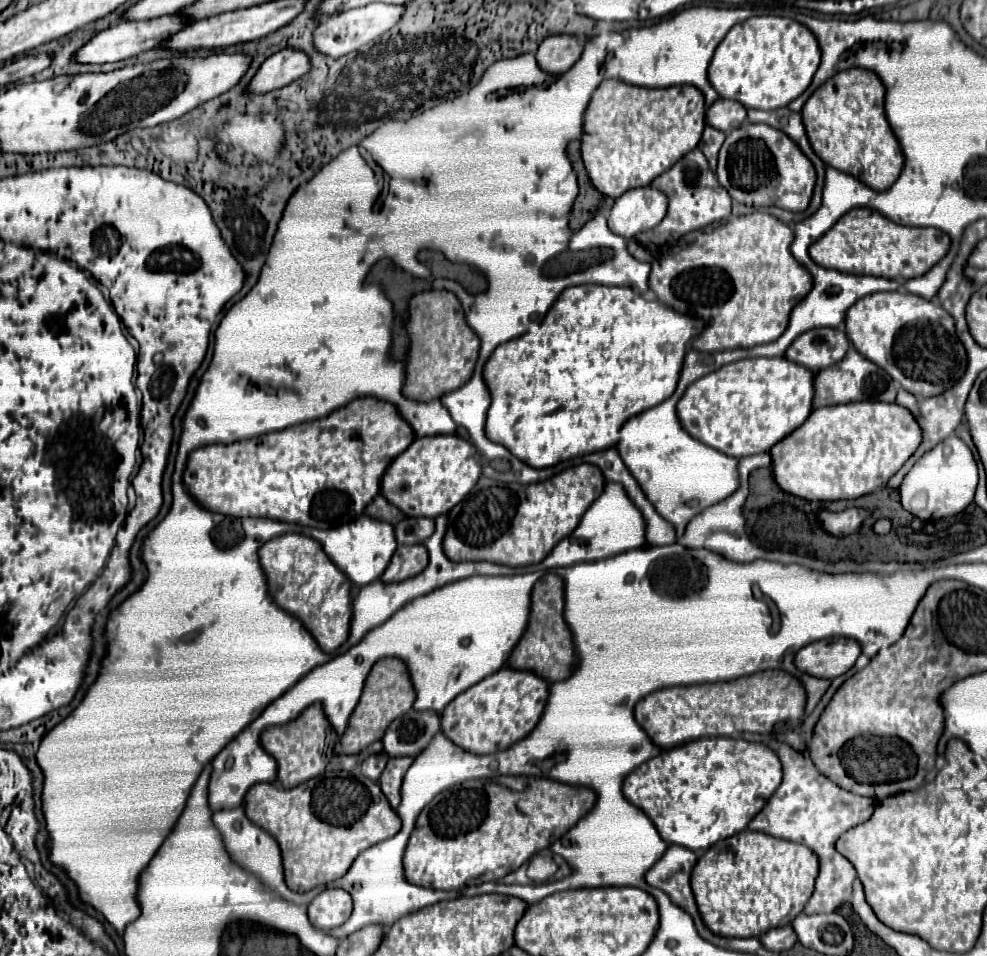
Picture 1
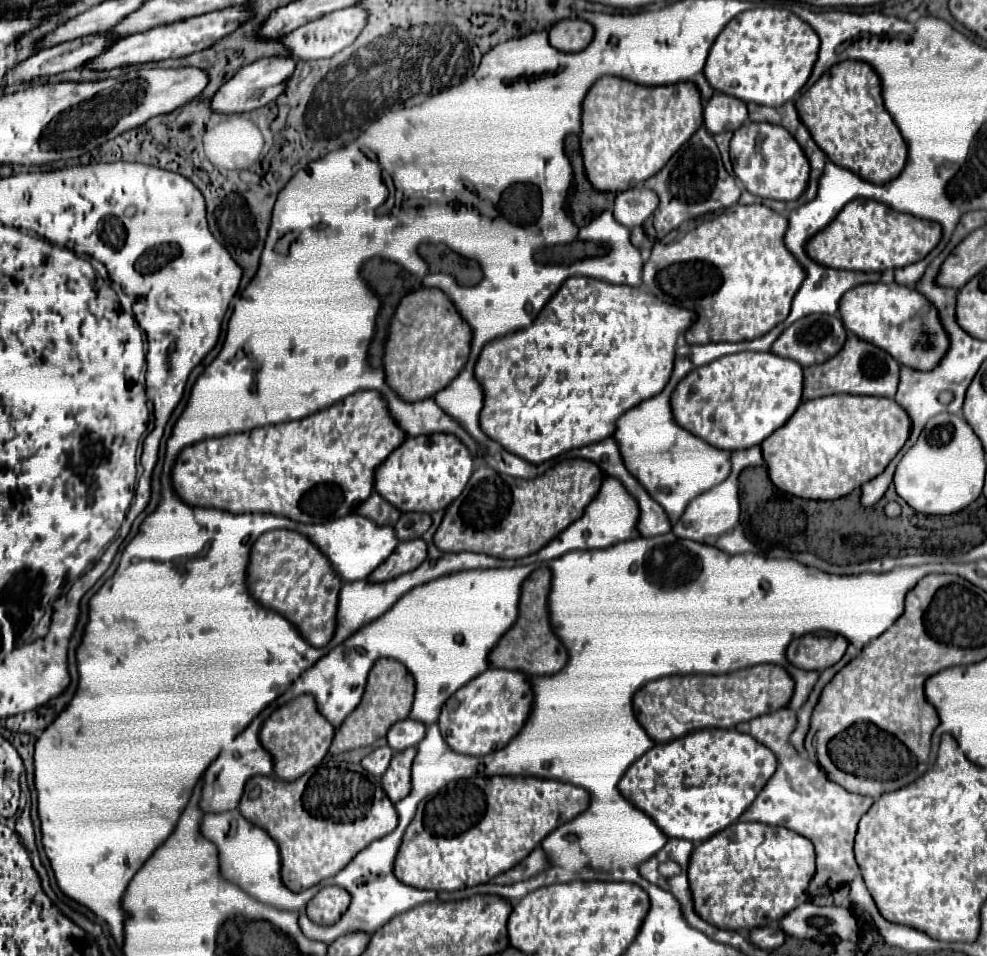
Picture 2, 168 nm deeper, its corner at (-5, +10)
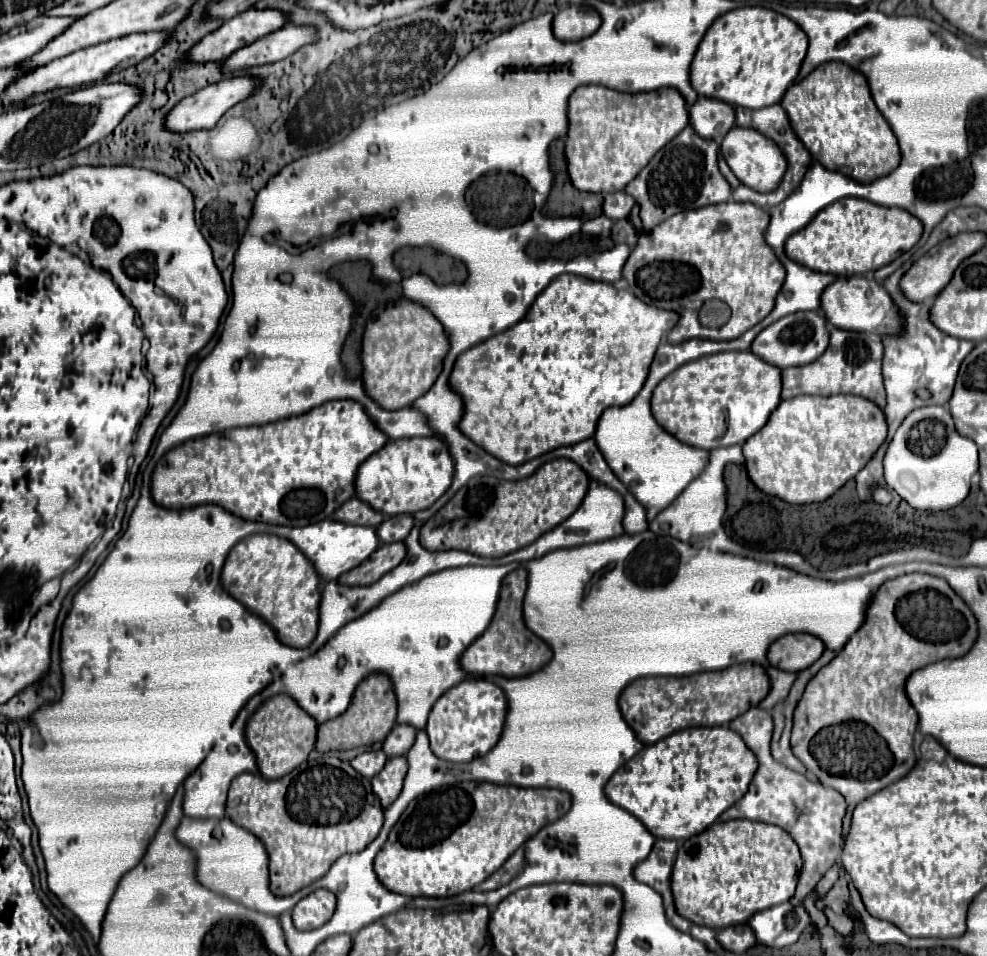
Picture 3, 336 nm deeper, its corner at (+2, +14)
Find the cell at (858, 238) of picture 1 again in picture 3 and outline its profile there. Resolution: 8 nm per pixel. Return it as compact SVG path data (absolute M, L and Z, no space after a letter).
M842 198L826 206L806 228L790 236L786 240L786 254L816 272L854 276L878 270L908 252L920 240L922 228L922 222L902 208L886 208L862 198Z

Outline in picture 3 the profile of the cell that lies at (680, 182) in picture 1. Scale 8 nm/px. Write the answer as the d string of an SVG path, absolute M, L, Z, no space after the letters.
M686 126L648 162L646 168L642 168L642 172L626 186L626 192L630 192L630 196L636 198L636 206L640 206L638 216L644 232L650 232L654 226L678 212L730 200L732 188L718 170L716 154L718 144L714 140L704 140L692 126Z

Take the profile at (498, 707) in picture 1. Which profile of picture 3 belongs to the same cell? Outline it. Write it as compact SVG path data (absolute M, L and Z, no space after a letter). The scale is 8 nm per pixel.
M476 678L462 680L460 684L452 686L446 694L442 694L430 712L426 732L430 736L432 752L438 758L450 762L470 762L478 756L484 756L496 746L502 736L506 710L508 702L500 686Z

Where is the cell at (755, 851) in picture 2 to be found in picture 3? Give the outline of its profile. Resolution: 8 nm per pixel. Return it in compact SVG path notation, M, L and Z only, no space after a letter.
M726 820L714 822L706 832L680 842L678 856L672 870L672 892L678 914L694 924L722 930L732 924L746 924L756 912L790 902L800 876L802 858L794 838L780 826L752 822L752 820Z

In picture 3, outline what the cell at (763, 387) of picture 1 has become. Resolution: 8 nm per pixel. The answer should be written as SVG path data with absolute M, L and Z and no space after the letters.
M722 352L668 374L654 390L652 414L658 424L680 442L714 450L744 444L756 434L782 402L782 372L752 352Z

